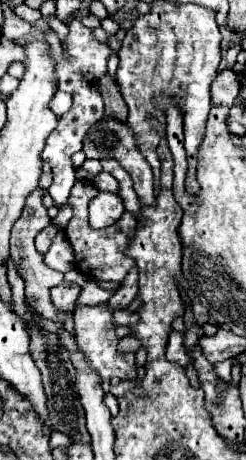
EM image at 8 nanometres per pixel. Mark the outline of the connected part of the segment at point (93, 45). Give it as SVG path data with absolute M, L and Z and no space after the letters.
M78 16L68 28L70 34L62 42L66 58L56 62L56 76L88 76L90 66L106 66L108 58L116 54L108 48L108 44L102 44L92 36L92 30L82 26Z

